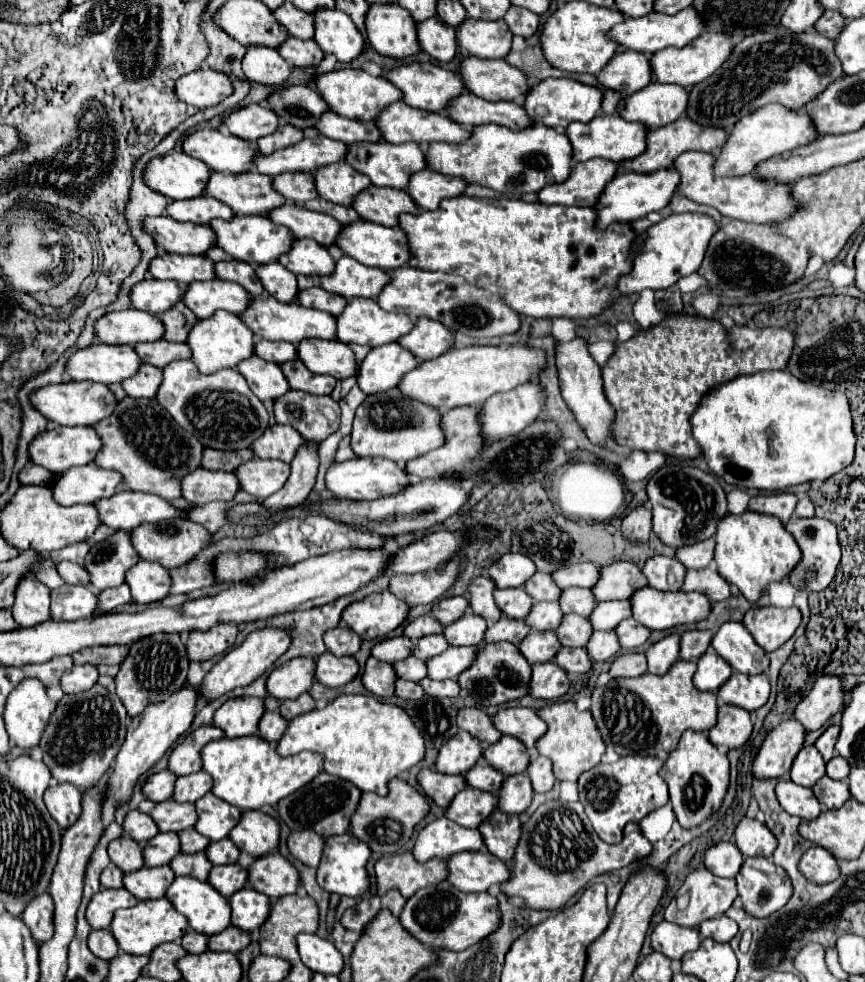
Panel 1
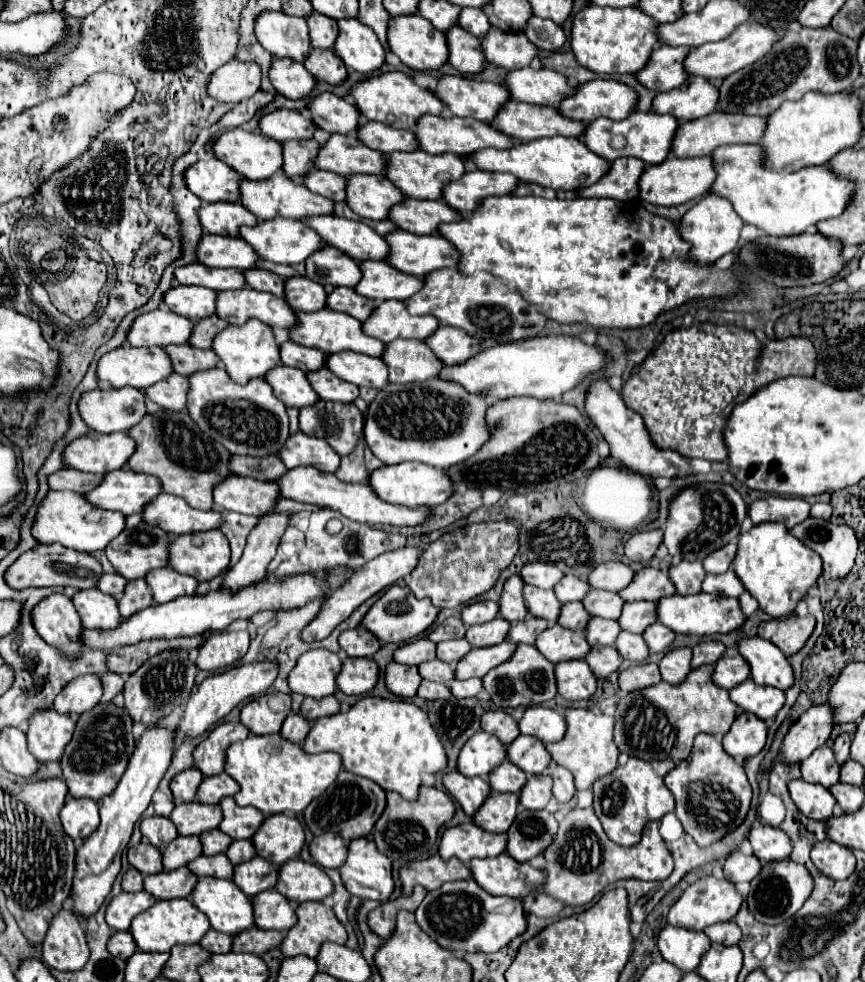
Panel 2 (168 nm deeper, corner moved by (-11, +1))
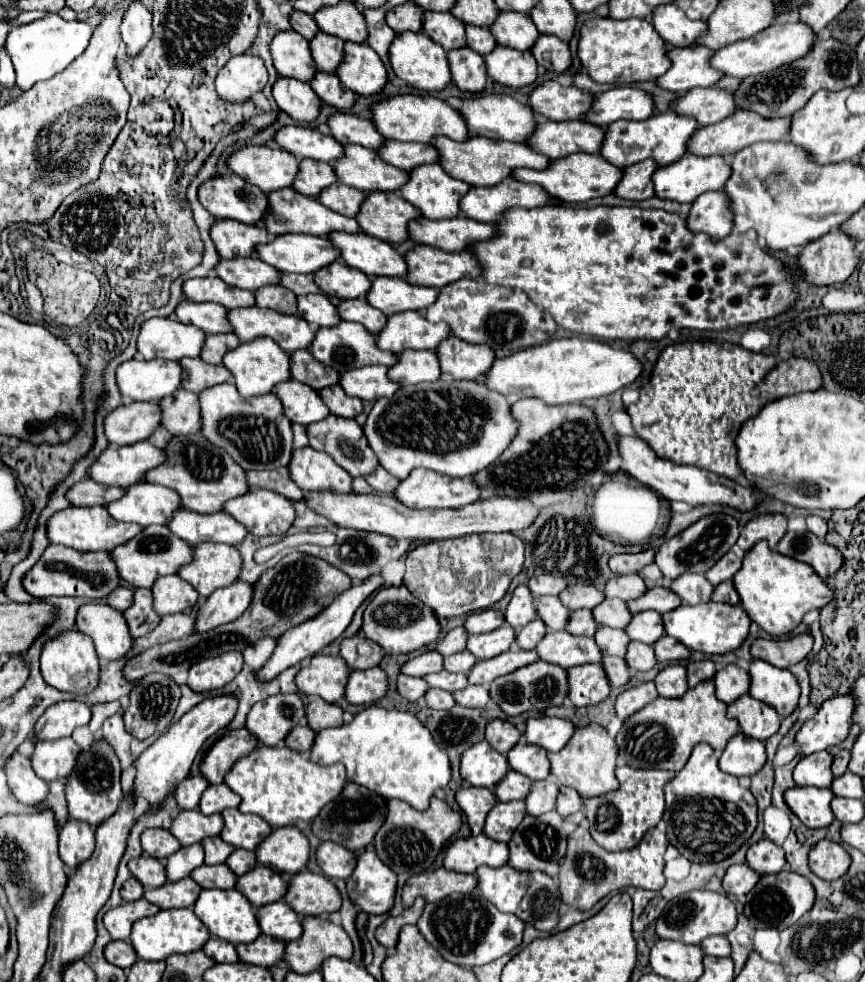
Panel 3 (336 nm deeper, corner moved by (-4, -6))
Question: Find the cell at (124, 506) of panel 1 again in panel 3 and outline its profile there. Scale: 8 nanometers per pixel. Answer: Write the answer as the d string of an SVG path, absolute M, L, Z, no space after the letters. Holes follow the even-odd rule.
M179 508L173 512L173 518L165 526L191 546L197 546L201 542L223 542L233 546L247 534L245 526L241 526L227 512L201 516L197 512Z

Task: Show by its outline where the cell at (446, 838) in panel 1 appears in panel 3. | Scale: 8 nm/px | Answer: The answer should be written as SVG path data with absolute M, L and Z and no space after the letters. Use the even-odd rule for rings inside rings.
M485 834L457 838L445 848L443 866L455 872L473 874L479 866L503 866L507 864L507 844L487 838Z

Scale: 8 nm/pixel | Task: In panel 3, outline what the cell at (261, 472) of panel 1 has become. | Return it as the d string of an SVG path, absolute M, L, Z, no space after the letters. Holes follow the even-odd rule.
M315 490L305 492L303 502L309 510L313 510L319 516L329 518L333 524L363 532L377 532L391 538L407 538L407 540L443 540L443 538L459 538L467 534L481 534L481 532L515 532L527 528L539 508L531 500L513 500L505 496L495 496L483 502L475 502L457 510L409 510L397 504L391 496L383 494L339 494L331 490Z

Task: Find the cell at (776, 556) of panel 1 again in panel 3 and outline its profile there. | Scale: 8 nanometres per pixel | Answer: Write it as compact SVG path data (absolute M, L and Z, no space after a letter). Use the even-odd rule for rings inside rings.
M765 540L757 542L743 556L743 566L733 576L733 584L749 618L771 636L791 632L801 622L807 610L821 608L833 598L831 588L817 576L813 568L809 568L805 562L797 562L795 558L771 550Z

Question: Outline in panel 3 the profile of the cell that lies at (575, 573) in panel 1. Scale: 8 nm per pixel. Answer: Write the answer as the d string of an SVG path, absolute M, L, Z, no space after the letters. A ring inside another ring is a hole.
M625 574L625 576L613 576L603 586L605 598L619 598L619 600L631 600L639 598L647 590L643 578L639 574Z

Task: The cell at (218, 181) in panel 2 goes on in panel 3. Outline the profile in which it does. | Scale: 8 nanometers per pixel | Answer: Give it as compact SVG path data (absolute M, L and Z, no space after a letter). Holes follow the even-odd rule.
M235 174L213 176L199 188L199 200L215 218L261 224L267 212L267 194Z

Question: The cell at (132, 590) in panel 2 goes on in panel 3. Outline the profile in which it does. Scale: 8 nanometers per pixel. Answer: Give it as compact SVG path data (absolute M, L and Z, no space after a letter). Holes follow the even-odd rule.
M137 588L135 596L133 596L133 604L131 608L127 608L123 612L129 632L133 638L145 636L147 632L151 632L157 624L159 624L159 614L153 610L153 596L151 590L147 588Z

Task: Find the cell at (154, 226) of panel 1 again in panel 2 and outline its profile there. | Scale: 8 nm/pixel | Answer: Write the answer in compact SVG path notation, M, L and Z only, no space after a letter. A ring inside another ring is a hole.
M204 235L198 247L198 261L206 267L248 271L256 267L258 259L256 251L244 239Z

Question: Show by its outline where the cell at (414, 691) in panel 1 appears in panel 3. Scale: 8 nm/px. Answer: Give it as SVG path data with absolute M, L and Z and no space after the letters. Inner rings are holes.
M429 688L425 692L425 702L429 708L435 708L435 710L449 710L455 706L455 700L451 696L451 692L447 690L437 690L437 688Z

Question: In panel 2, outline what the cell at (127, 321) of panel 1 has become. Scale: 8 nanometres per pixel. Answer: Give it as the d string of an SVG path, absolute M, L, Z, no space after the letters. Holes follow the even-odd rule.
M156 309L136 317L128 343L132 347L166 347L166 345L184 345L192 335L194 323L182 315L176 315L166 309Z

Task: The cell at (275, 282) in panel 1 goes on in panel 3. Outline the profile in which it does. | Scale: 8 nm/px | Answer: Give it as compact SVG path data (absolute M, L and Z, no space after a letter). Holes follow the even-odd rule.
M323 294L297 296L297 316L301 316L303 320L317 328L335 326L335 322L341 322L337 308Z

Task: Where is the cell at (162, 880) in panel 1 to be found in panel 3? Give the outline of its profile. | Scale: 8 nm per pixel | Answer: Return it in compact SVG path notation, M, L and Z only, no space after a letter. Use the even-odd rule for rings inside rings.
M181 878L177 882L167 882L159 888L147 888L143 898L159 908L189 908L195 904L201 886L193 878Z

